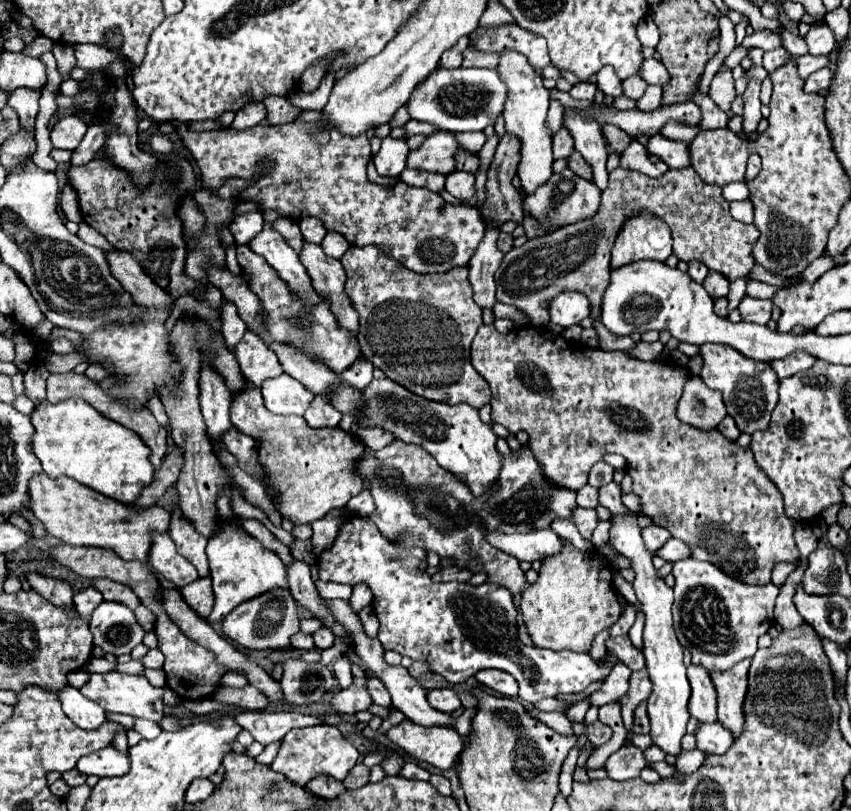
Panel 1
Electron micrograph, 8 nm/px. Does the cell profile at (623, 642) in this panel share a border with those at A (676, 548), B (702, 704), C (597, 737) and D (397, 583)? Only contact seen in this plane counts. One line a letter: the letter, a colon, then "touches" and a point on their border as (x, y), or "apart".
A: apart
B: apart
C: apart
D: touches (614, 656)

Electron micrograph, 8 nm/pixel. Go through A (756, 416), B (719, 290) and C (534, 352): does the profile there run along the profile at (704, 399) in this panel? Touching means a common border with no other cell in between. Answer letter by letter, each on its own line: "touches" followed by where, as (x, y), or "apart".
A: touches (716, 390)
B: apart
C: touches (687, 422)

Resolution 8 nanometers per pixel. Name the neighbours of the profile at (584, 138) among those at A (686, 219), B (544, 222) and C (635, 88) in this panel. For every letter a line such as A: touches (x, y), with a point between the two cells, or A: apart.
A: touches (608, 182)
B: touches (596, 185)
C: apart

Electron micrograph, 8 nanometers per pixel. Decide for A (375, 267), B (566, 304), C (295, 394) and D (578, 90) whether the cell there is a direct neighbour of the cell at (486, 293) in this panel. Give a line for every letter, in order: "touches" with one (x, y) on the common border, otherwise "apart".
A: touches (472, 289)
B: apart
C: apart
D: apart

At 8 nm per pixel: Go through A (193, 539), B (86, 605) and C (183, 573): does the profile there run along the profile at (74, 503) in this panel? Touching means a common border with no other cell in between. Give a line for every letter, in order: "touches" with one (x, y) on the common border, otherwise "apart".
A: touches (170, 522)
B: apart
C: touches (152, 543)

